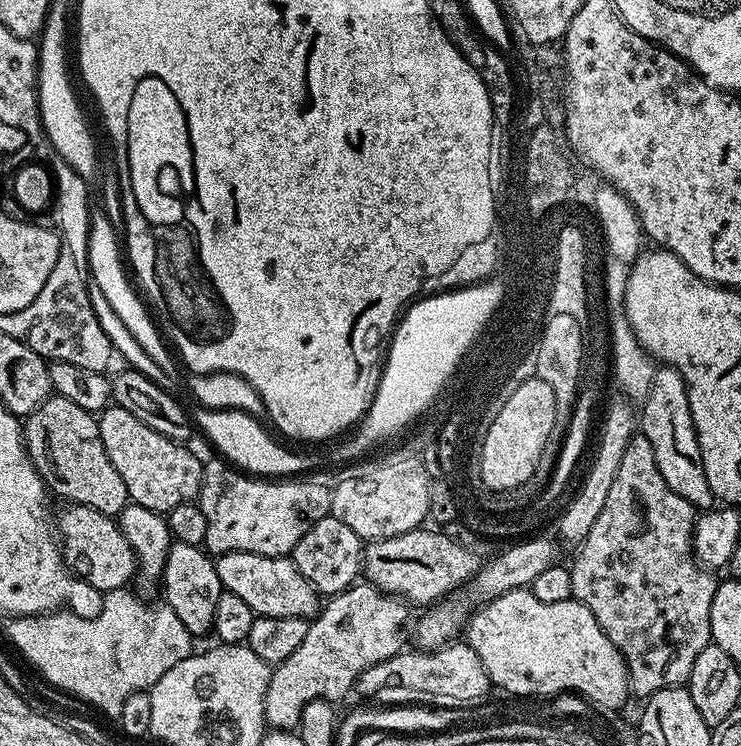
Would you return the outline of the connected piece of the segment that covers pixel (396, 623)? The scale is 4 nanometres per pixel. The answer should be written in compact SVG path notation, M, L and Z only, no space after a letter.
M357 582L331 597L316 613L306 630L302 646L272 668L270 686L264 699L264 718L272 730L292 730L302 718L302 710L315 700L339 702L351 693L354 682L370 666L386 662L405 647L404 627L409 605L367 582Z

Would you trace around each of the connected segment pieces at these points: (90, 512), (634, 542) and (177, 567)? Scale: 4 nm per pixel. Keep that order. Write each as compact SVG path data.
M68 504L61 510L60 520L58 516L58 536L62 541L65 564L72 575L85 580L89 588L95 588L97 593L103 594L133 583L136 555L113 517L85 504Z
M643 434L633 435L631 442L626 446L626 454L622 454L622 462L618 462L618 474L614 478L614 486L610 486L610 494L606 494L606 506L602 506L602 514L598 514L598 519L594 526L590 526L590 534L579 541L576 557L570 560L572 570L572 594L578 603L584 604L590 614L602 626L606 638L614 642L614 646L622 654L622 658L628 667L628 686L633 697L647 698L655 694L658 690L667 688L678 688L687 685L690 678L690 670L694 670L694 658L706 650L706 646L712 643L712 631L710 630L710 602L714 602L714 594L718 583L717 577L709 569L703 567L694 555L692 546L692 534L696 530L696 518L698 512L693 508L686 498L674 494L670 486L666 486L666 478L658 474L658 466L654 462L654 446Z
M173 543L166 554L166 566L162 577L163 603L178 614L178 618L190 630L194 638L209 635L214 626L214 614L222 591L216 561L203 547L195 548L185 544Z

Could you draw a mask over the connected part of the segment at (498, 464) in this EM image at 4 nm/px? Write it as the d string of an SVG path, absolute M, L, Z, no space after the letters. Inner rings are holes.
M525 378L522 386L506 398L506 406L498 410L498 418L490 422L490 430L486 430L483 440L480 443L480 474L481 482L491 492L508 491L512 487L519 486L526 482L538 466L538 458L542 458L542 446L546 446L546 437L553 427L556 403L554 402L554 390L546 386L539 378Z

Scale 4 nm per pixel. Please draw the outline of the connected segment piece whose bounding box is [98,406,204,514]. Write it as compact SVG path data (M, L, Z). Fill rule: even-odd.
M119 406L105 408L98 419L102 446L106 446L106 454L110 454L114 470L122 474L131 503L166 514L174 506L195 501L199 497L204 464L188 446L158 434L158 430L150 430L146 422L138 422L130 410Z

